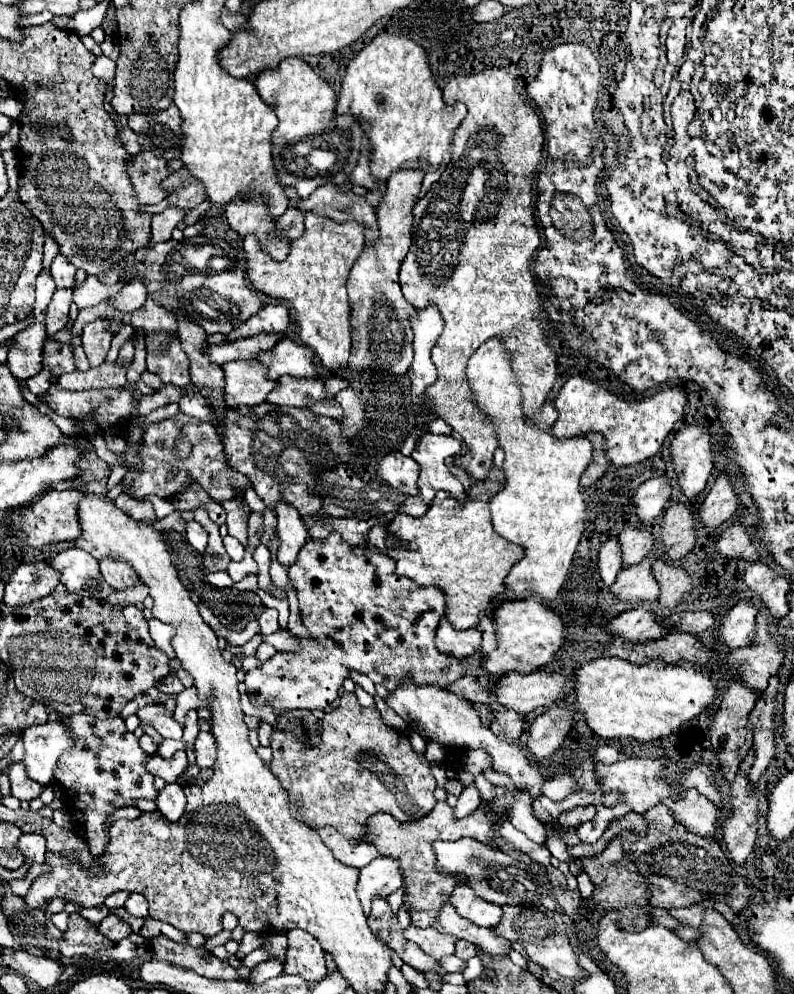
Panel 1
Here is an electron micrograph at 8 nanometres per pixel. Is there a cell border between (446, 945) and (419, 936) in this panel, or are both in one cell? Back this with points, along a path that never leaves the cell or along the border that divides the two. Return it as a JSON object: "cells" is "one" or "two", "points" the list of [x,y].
{"cells":"one","points":[[433,937]]}

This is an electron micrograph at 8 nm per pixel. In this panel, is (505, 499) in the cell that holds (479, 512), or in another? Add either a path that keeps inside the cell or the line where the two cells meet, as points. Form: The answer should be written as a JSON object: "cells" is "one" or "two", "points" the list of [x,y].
{"cells":"two","points":[[504,460],[502,464],[504,485],[490,502],[490,514],[493,529],[503,539],[510,541]]}

